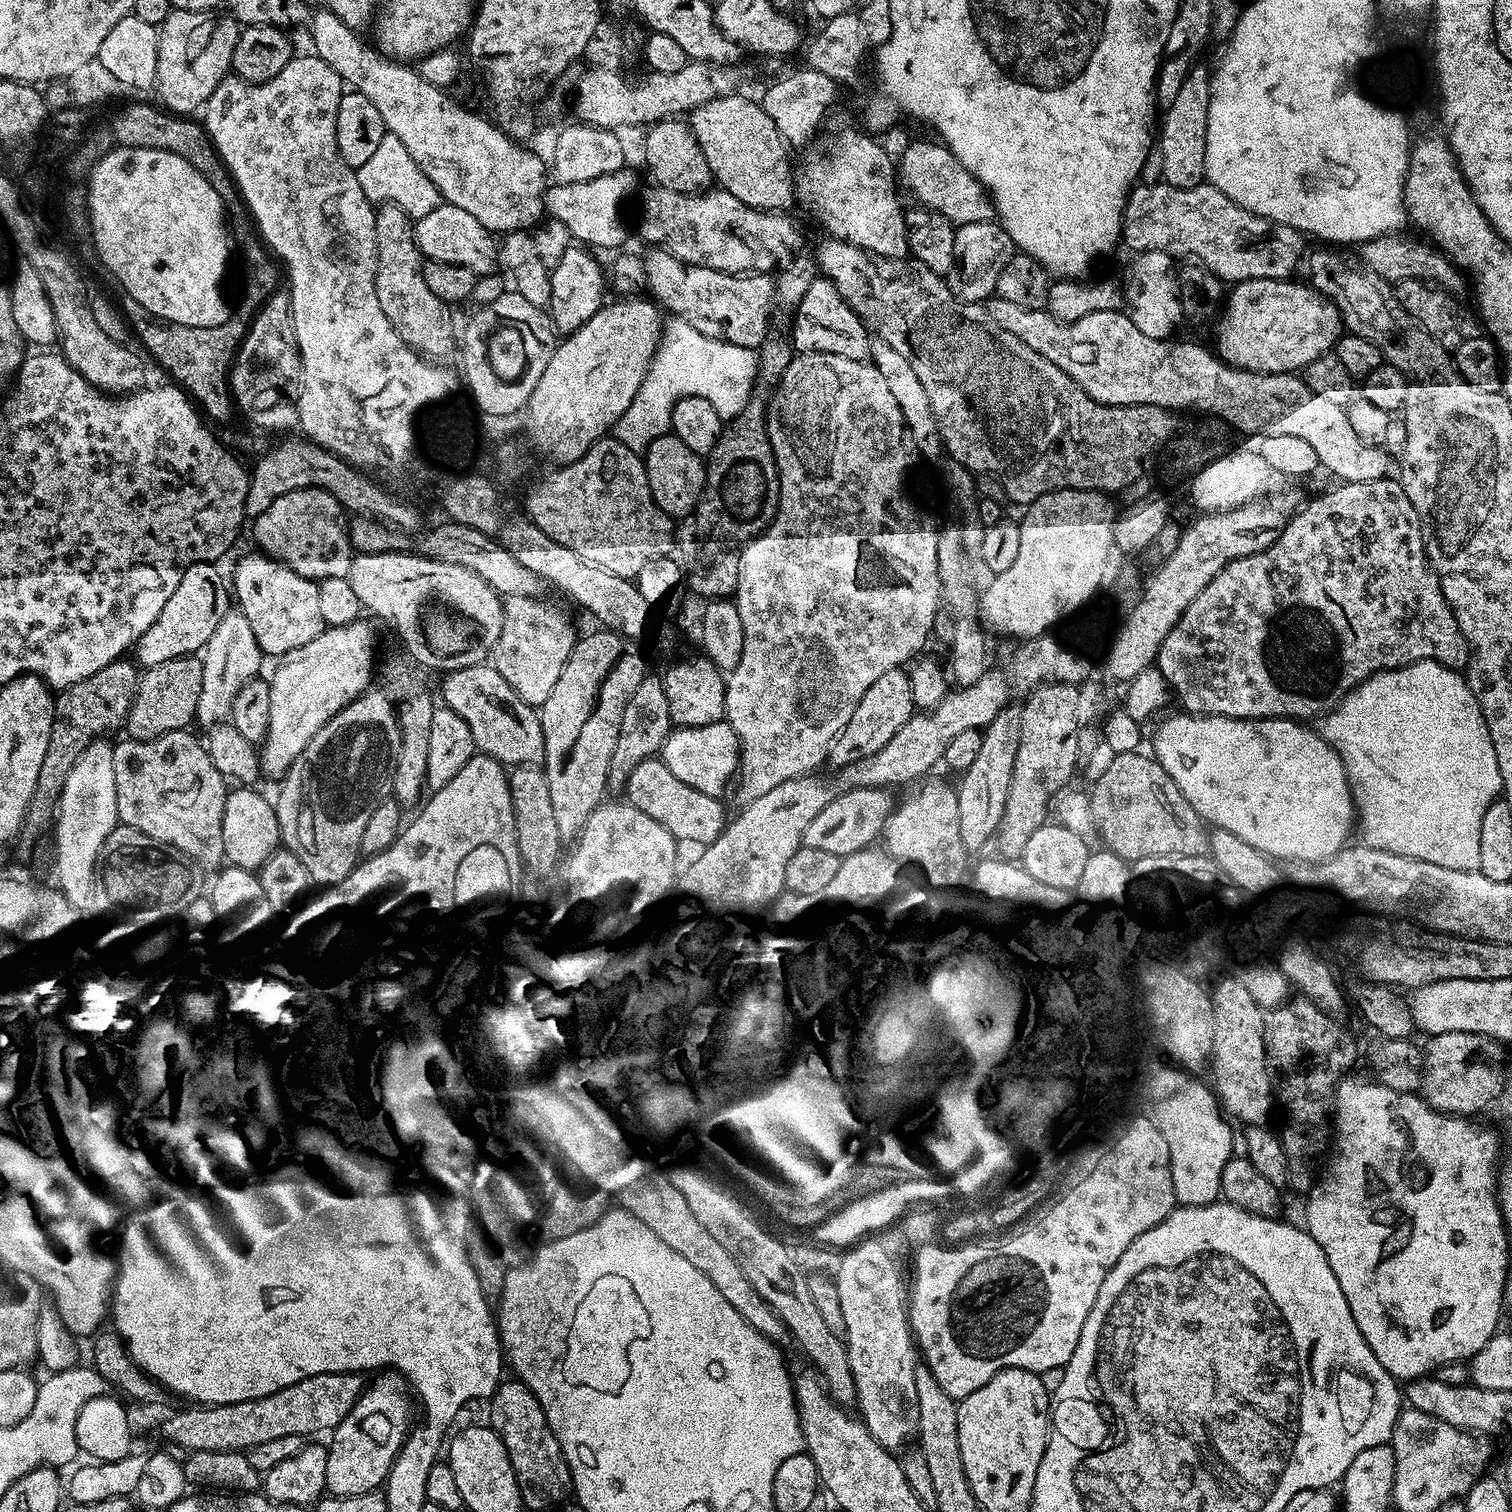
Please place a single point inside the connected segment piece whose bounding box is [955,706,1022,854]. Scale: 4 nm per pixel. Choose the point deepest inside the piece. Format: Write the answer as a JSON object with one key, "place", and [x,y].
{"place":[981,794]}

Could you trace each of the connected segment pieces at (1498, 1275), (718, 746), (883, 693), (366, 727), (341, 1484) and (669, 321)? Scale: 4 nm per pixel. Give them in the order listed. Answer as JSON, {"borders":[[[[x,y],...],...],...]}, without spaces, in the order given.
{"borders":[[[[1387,1082],[1379,1083],[1360,1084],[1345,1100],[1343,1097],[1334,1116],[1336,1140],[1334,1136],[1332,1161],[1328,1169],[1327,1164],[1323,1169],[1324,1177],[1322,1172],[1313,1183],[1311,1192],[1307,1193],[1308,1205],[1304,1208],[1304,1216],[1308,1219],[1306,1231],[1312,1235],[1314,1242],[1318,1242],[1318,1246],[1322,1246],[1326,1262],[1330,1262],[1330,1270],[1334,1270],[1334,1278],[1338,1278],[1342,1294],[1346,1294],[1346,1306],[1350,1306],[1350,1314],[1354,1322],[1358,1322],[1362,1338],[1366,1338],[1370,1350],[1374,1350],[1374,1358],[1378,1358],[1378,1362],[1382,1362],[1384,1369],[1397,1381],[1407,1382],[1435,1373],[1444,1364],[1471,1361],[1472,1356],[1496,1335],[1501,1327],[1500,1308],[1505,1307],[1506,1262],[1510,1259],[1510,1249],[1506,1246],[1500,1202],[1496,1199],[1497,1133],[1495,1136],[1488,1128],[1476,1129],[1465,1117],[1450,1116],[1437,1110],[1416,1092],[1399,1092]]],[[[727,719],[706,726],[676,726],[664,739],[658,756],[686,786],[694,786],[694,790],[702,790],[702,794],[720,796],[731,780],[733,783],[740,767],[740,740]]],[[[903,667],[886,670],[862,694],[862,702],[854,706],[854,714],[850,714],[850,722],[842,726],[840,735],[833,740],[828,748],[827,763],[836,764],[837,769],[842,769],[848,764],[865,760],[870,754],[876,754],[886,746],[886,742],[906,726],[906,722],[914,715],[914,705],[911,698],[911,678]]],[[[369,690],[351,700],[346,707],[340,709],[338,715],[325,722],[322,730],[310,738],[306,750],[294,758],[290,770],[279,781],[280,793],[274,796],[274,807],[280,839],[283,847],[296,855],[313,885],[331,886],[342,882],[356,867],[361,855],[362,830],[370,814],[385,799],[392,778],[392,761],[396,758],[399,742],[400,727],[396,721],[393,697],[391,700],[384,692]]],[[[391,1370],[381,1371],[373,1375],[372,1382],[364,1388],[356,1405],[343,1418],[340,1425],[330,1432],[332,1441],[327,1441],[328,1457],[326,1458],[326,1482],[324,1487],[329,1497],[357,1496],[367,1492],[375,1492],[387,1481],[392,1463],[404,1446],[405,1439],[410,1431],[408,1424],[408,1396],[410,1388],[399,1372]]],[[[669,315],[663,321],[652,365],[648,367],[638,394],[634,394],[634,402],[630,402],[630,406],[626,406],[626,414],[618,418],[614,438],[630,450],[643,453],[654,438],[662,438],[671,429],[674,406],[687,396],[706,398],[706,402],[718,410],[721,420],[733,420],[744,409],[754,394],[755,388],[752,387],[757,387],[757,384],[758,356],[753,349],[706,338],[706,334],[698,334],[690,322],[682,322],[682,318]]]]}

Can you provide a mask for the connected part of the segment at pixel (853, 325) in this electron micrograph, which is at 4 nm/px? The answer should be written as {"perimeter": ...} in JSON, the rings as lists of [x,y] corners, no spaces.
{"perimeter":[[[817,278],[810,290],[806,290],[806,298],[802,298],[802,302],[797,306],[792,322],[790,339],[797,353],[825,352],[863,361],[871,357],[873,337],[868,325],[844,301],[842,294],[827,278]]]}

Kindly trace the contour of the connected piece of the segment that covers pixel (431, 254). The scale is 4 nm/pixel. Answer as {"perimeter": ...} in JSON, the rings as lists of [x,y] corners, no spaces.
{"perimeter":[[[441,202],[438,210],[430,210],[426,218],[415,221],[416,241],[420,255],[440,262],[450,262],[454,266],[466,266],[477,277],[491,276],[498,268],[498,240],[488,232],[481,222],[457,206]]]}

